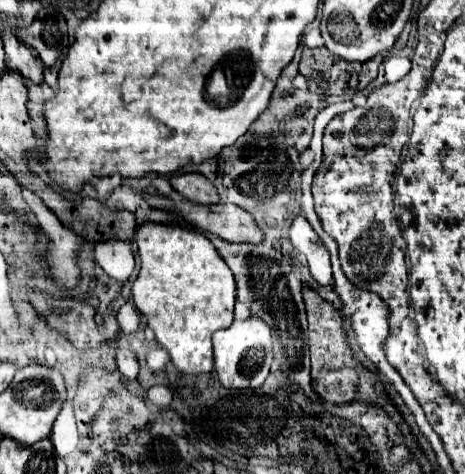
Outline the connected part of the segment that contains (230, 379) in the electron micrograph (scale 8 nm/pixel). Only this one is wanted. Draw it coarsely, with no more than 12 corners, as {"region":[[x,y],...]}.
{"region":[[265,321],[213,333],[215,371],[227,389],[257,389],[273,349]]}

